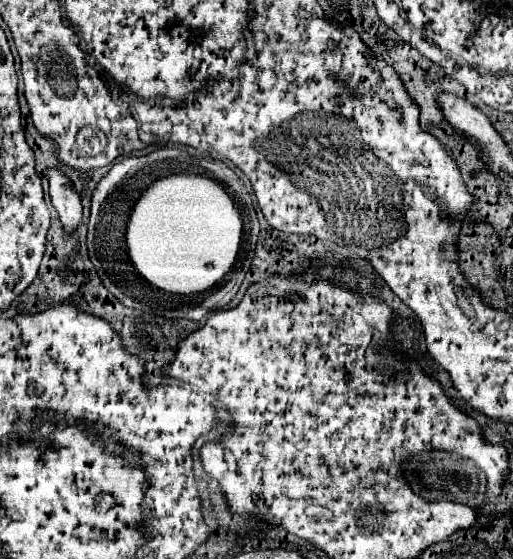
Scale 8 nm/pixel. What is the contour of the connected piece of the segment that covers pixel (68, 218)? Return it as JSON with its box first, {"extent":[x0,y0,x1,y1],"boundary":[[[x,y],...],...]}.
{"extent":[46,168,82,232],"boundary":[[[46,168],[48,174],[48,184],[50,184],[50,200],[56,208],[56,212],[60,214],[60,222],[64,224],[64,228],[68,232],[72,232],[82,218],[82,204],[80,204],[80,196],[74,190],[74,186],[70,184],[70,178],[58,168]]]}

